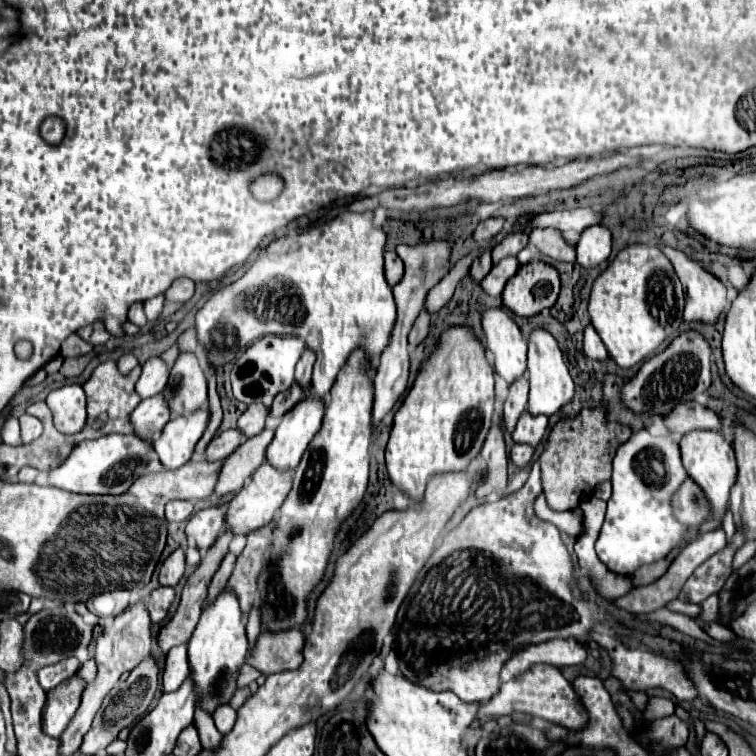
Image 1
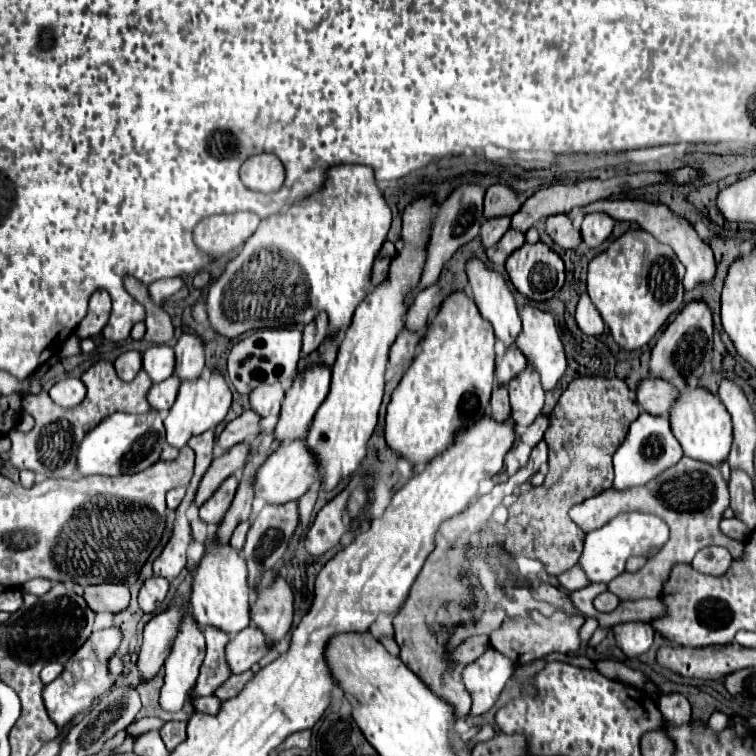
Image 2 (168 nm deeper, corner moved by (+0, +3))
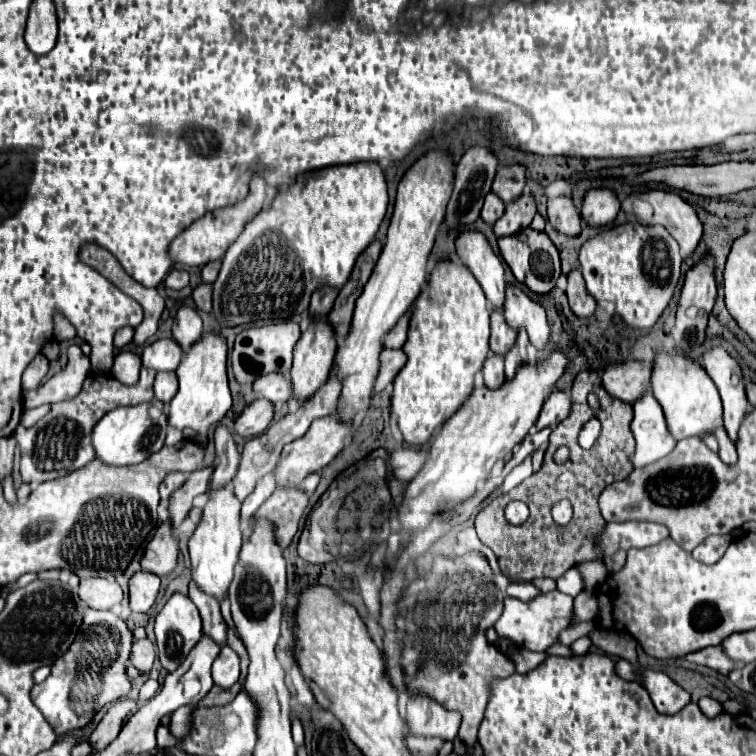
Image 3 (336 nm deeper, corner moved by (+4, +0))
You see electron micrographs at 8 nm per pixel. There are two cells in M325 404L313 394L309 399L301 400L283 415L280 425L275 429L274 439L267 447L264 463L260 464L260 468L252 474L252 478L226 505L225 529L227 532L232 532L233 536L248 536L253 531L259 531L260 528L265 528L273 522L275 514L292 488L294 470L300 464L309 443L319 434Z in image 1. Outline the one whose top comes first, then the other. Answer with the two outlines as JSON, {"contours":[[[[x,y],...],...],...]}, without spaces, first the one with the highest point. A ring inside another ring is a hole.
{"contours":[[[[313,394],[309,399],[301,400],[294,408],[283,415],[280,425],[275,429],[274,439],[267,447],[265,458],[267,463],[271,463],[277,471],[294,472],[296,470],[304,452],[307,451],[309,443],[319,434],[325,413],[325,404]]],[[[264,460],[264,463],[260,464],[260,468],[252,474],[252,478],[244,484],[242,490],[236,494],[230,503],[227,503],[225,508],[225,529],[227,532],[232,532],[233,536],[248,536],[253,531],[259,531],[260,528],[265,528],[265,526],[271,524],[275,514],[286,500],[292,484],[293,472],[277,471],[271,463]]]]}

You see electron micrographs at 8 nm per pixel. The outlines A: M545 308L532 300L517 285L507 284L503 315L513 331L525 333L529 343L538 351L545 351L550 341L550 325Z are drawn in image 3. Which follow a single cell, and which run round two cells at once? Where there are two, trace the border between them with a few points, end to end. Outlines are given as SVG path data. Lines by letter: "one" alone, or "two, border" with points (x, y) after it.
A: one

